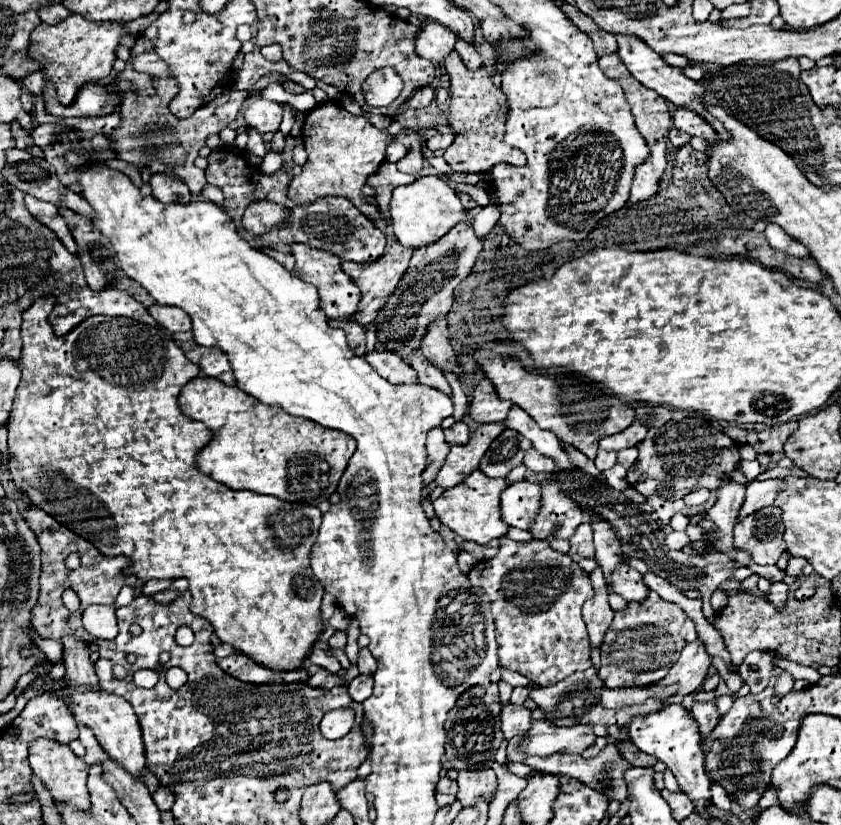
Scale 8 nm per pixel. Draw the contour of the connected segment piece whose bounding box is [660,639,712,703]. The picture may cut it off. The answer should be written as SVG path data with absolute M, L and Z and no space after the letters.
M696 639L690 645L686 645L682 649L678 661L672 665L670 673L660 681L662 685L668 685L668 683L680 685L678 693L674 697L670 697L666 703L680 703L684 695L696 691L704 683L710 663L712 663L712 657L706 653L702 639Z

